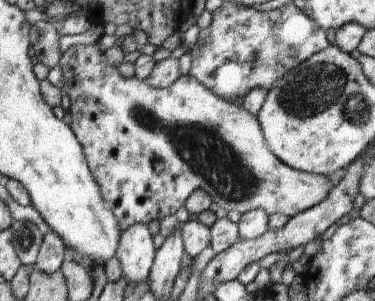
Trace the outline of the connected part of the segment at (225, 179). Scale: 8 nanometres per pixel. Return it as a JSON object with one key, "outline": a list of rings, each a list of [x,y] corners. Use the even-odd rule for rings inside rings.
{"outline":[[[106,40],[90,45],[72,45],[66,52],[61,54],[58,63],[64,76],[64,86],[62,90],[66,98],[69,98],[71,102],[68,110],[70,116],[72,116],[71,128],[74,134],[78,136],[82,148],[84,148],[89,167],[92,169],[92,173],[97,179],[106,208],[113,212],[114,218],[117,220],[121,231],[130,228],[133,224],[142,223],[148,225],[151,220],[161,221],[168,215],[176,214],[176,211],[185,204],[190,193],[194,192],[196,189],[202,189],[204,192],[207,192],[211,196],[211,199],[216,202],[216,204],[219,204],[220,208],[224,208],[224,210],[228,212],[230,212],[230,210],[236,210],[236,212],[239,211],[241,214],[244,214],[250,209],[262,209],[266,211],[268,215],[280,213],[289,216],[289,218],[321,203],[329,195],[334,185],[326,175],[317,175],[293,169],[291,166],[284,164],[281,160],[278,160],[277,156],[274,156],[274,153],[269,149],[266,139],[262,134],[257,117],[251,115],[242,107],[240,101],[225,101],[222,97],[216,96],[212,90],[204,87],[203,84],[200,84],[198,80],[190,75],[178,77],[165,89],[155,89],[146,81],[138,80],[135,76],[132,78],[124,78],[118,73],[115,66],[108,64],[103,59],[103,52],[107,45],[108,41]]]}

